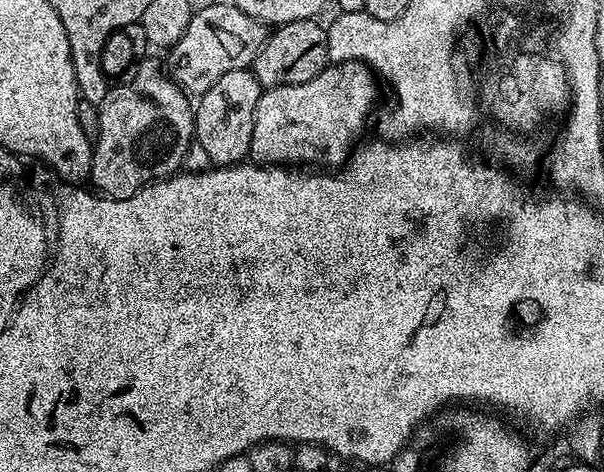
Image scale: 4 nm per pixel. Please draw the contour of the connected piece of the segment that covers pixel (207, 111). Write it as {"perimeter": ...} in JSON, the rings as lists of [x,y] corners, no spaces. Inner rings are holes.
{"perimeter":[[[253,69],[224,72],[208,92],[204,92],[196,102],[194,110],[193,141],[208,152],[208,160],[214,166],[237,166],[250,158],[252,128],[256,120],[256,104],[264,87],[259,84]]]}

